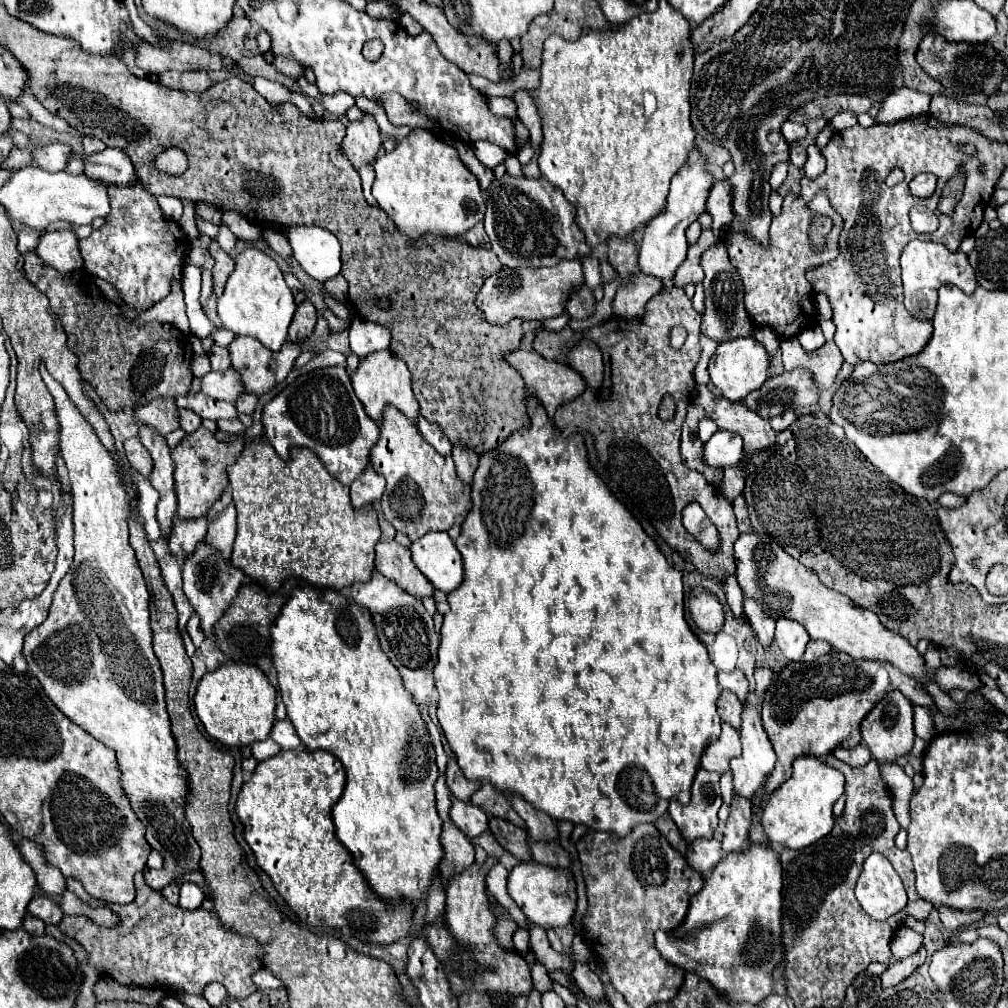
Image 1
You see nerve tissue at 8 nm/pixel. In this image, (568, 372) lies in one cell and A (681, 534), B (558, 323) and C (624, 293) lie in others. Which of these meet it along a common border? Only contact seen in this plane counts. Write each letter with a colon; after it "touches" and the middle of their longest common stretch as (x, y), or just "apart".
A: touches (546, 357)
B: apart
C: apart

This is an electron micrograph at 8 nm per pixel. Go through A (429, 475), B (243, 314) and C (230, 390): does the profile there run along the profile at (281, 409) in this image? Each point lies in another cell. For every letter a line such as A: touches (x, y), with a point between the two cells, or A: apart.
A: touches (374, 443)
B: apart
C: apart

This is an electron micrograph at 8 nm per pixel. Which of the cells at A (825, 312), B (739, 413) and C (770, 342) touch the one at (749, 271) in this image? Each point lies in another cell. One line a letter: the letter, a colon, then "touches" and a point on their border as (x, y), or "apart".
A: touches (815, 306)
B: apart
C: touches (769, 328)

